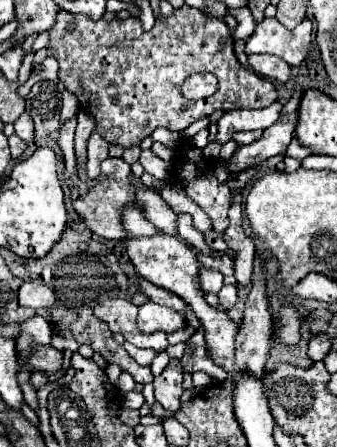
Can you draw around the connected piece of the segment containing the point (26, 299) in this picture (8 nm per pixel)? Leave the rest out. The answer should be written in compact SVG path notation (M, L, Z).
M24 282L18 290L18 300L20 300L20 306L28 306L36 310L36 308L50 308L56 302L56 296L44 284Z

